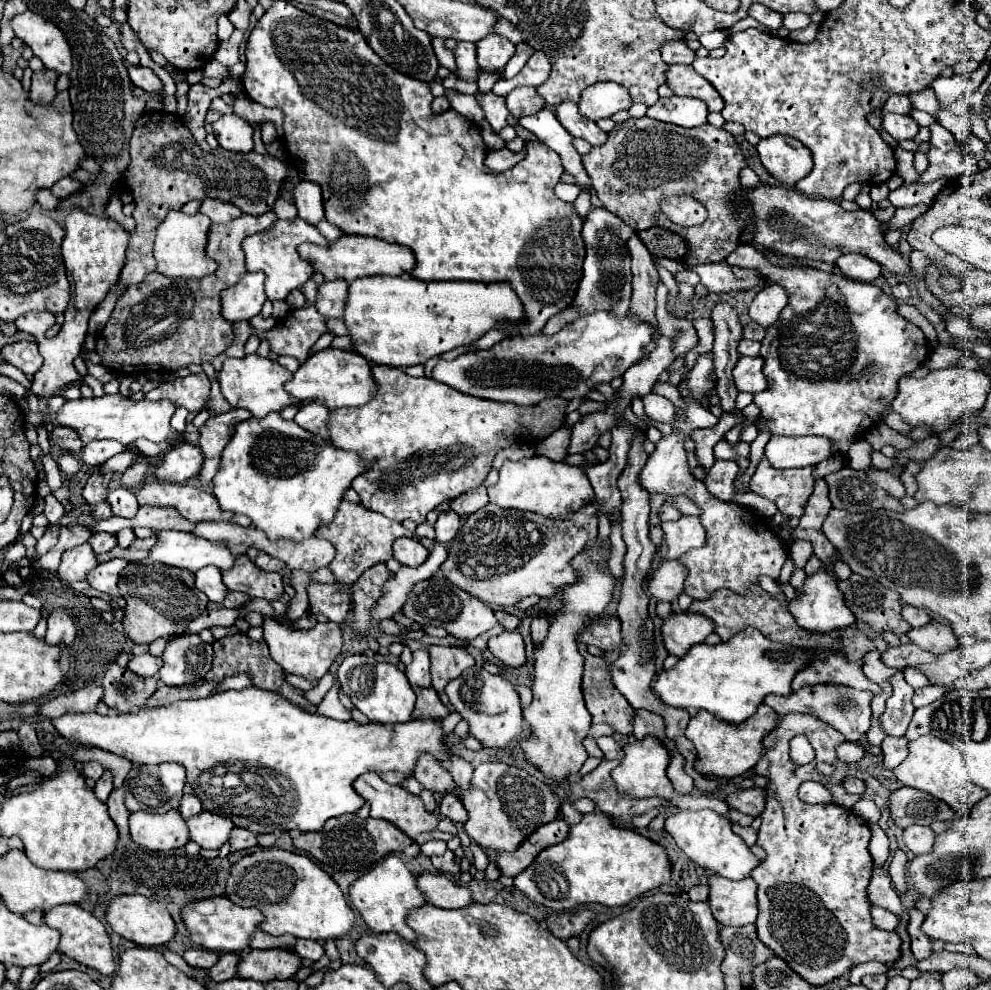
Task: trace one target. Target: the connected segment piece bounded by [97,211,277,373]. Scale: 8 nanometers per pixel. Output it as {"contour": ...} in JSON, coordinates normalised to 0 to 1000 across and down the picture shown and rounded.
{"contour":[[[271,213],[259,219],[243,217],[241,221],[231,223],[227,227],[215,225],[211,235],[209,258],[221,266],[221,272],[217,274],[217,278],[209,278],[203,284],[193,284],[193,282],[173,282],[154,274],[140,288],[132,288],[120,300],[108,328],[104,330],[98,342],[98,357],[104,361],[104,369],[116,377],[142,377],[142,375],[169,377],[169,375],[179,375],[183,371],[189,371],[191,367],[215,365],[219,359],[223,359],[235,346],[235,332],[233,332],[233,326],[225,324],[225,320],[221,318],[221,298],[225,292],[237,288],[247,278],[247,260],[245,260],[243,243],[251,237],[273,231],[277,223],[280,223],[280,217]]]}

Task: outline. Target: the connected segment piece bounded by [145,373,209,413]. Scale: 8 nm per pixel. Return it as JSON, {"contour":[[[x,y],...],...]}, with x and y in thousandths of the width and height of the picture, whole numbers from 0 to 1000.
{"contour":[[[207,377],[191,379],[187,383],[179,381],[175,385],[160,389],[158,393],[150,395],[146,401],[150,405],[160,405],[164,401],[171,401],[179,411],[187,409],[189,415],[201,417],[211,403],[211,383]]]}

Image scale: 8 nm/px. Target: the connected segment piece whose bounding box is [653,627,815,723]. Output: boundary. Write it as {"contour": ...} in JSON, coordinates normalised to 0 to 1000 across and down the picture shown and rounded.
{"contour":[[[754,633],[736,647],[724,652],[699,652],[681,674],[667,676],[659,698],[677,714],[713,716],[734,730],[756,726],[772,702],[796,702],[800,684],[822,668],[820,656],[808,656],[794,649],[782,649],[770,643],[762,633]]]}

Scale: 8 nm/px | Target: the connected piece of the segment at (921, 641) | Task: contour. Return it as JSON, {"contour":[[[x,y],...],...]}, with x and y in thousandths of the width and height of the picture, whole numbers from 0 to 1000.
{"contour":[[[939,627],[937,631],[919,635],[915,639],[915,643],[919,645],[921,652],[925,652],[941,662],[950,662],[950,660],[956,660],[956,658],[968,654],[968,647],[966,647],[962,635],[952,629],[946,629],[946,627]]]}

